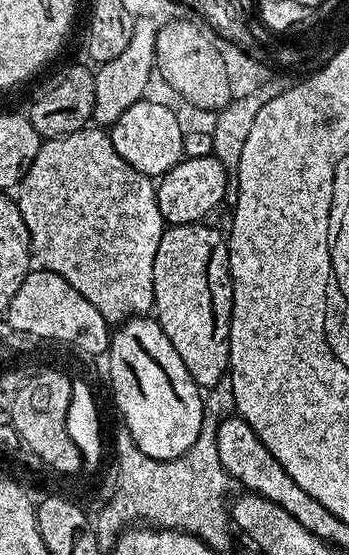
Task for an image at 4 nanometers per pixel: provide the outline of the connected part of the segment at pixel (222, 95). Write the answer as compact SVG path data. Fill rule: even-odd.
M172 19L165 27L163 24L157 30L155 70L160 71L162 77L166 77L166 81L170 81L170 85L174 85L174 89L178 89L178 93L182 97L186 97L186 101L190 101L190 105L198 105L198 109L202 113L208 113L208 111L215 113L221 111L227 103L233 100L228 80L228 61L225 55L218 53L213 36L208 36L199 27L201 24L196 23L191 23L188 19Z

